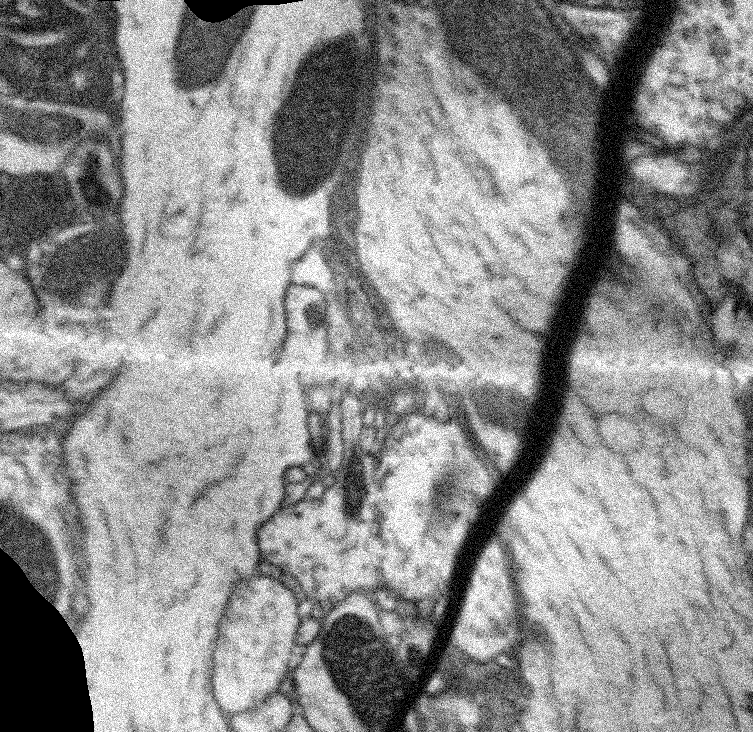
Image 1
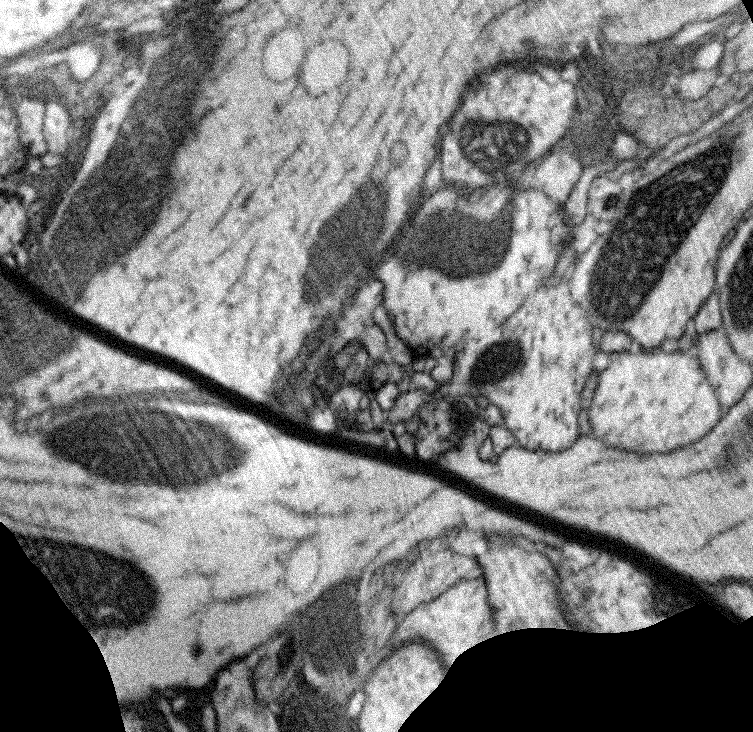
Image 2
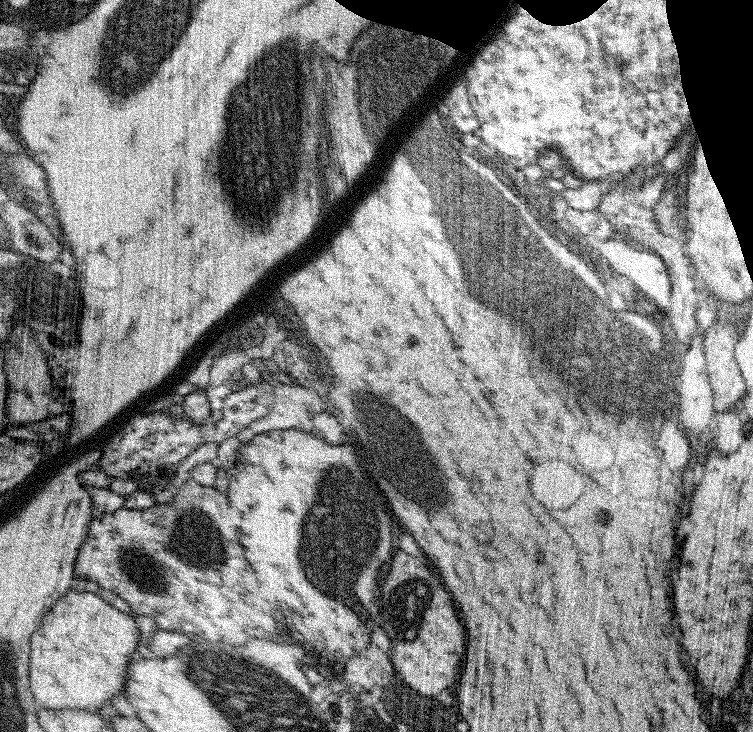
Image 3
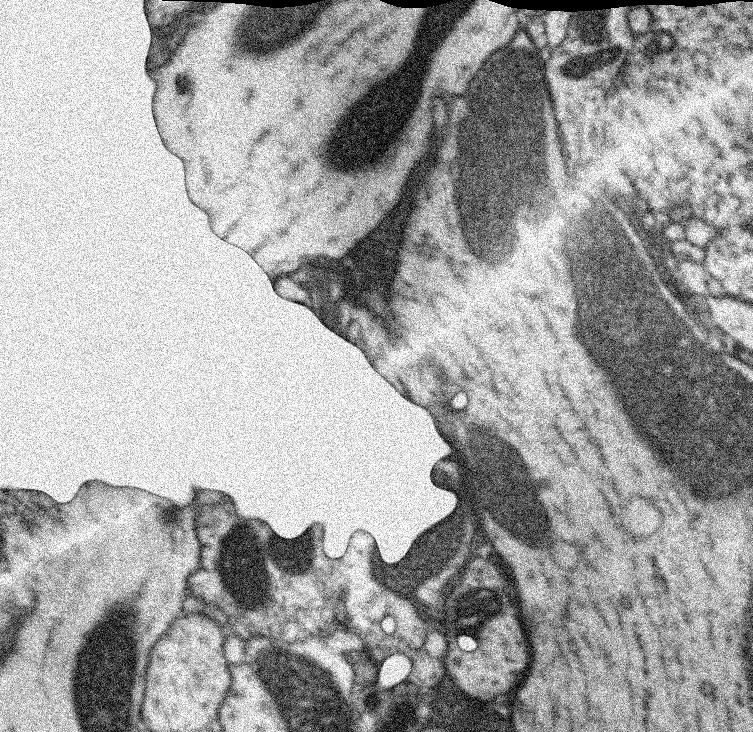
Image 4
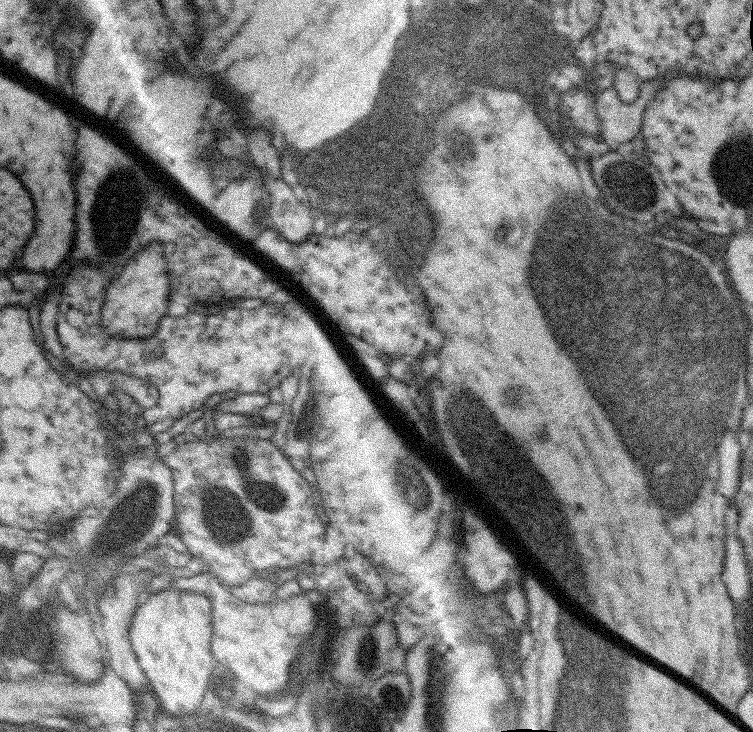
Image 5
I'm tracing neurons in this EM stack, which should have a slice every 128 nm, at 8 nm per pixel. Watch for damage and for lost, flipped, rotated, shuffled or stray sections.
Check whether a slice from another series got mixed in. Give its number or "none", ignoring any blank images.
none

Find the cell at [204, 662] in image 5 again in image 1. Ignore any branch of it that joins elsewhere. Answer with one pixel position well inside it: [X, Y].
[262, 631]

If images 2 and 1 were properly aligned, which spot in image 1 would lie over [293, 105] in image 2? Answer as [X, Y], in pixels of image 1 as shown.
[608, 394]

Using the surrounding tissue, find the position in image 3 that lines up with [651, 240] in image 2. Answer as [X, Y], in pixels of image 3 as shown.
[272, 727]

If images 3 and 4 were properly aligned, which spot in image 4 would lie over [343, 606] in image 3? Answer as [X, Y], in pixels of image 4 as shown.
[394, 598]

